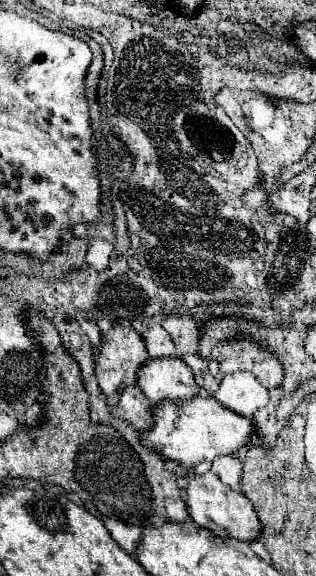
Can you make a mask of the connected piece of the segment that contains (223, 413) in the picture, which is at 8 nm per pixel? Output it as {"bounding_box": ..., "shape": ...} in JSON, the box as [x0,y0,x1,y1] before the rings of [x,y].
{"bounding_box":[141,396,257,468],"shape":[[[195,396],[189,402],[161,402],[155,408],[155,428],[141,434],[141,444],[163,454],[165,458],[181,462],[185,468],[195,468],[201,462],[213,462],[215,456],[237,454],[241,446],[251,446],[257,438],[253,422],[241,414],[227,410],[213,398]]]}

